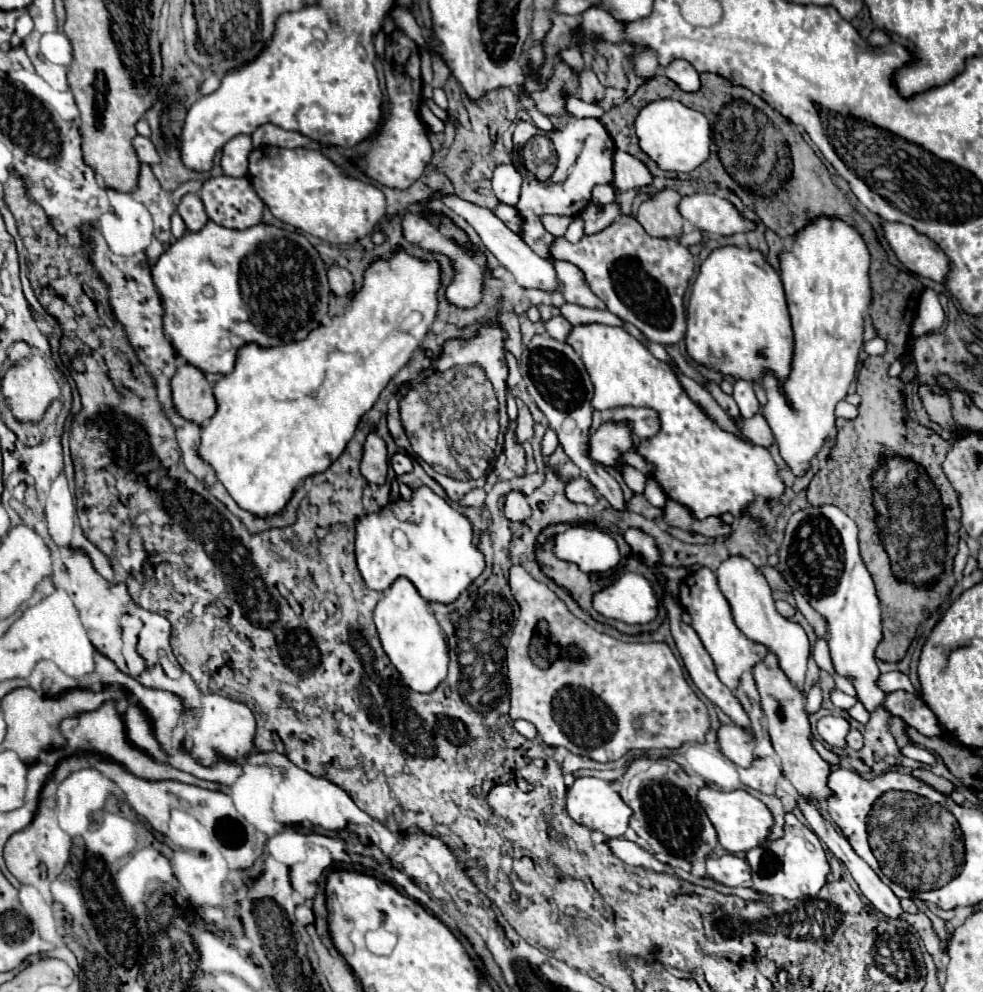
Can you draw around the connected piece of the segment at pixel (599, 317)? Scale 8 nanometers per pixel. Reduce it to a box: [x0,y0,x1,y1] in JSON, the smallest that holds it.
[560,304,622,326]

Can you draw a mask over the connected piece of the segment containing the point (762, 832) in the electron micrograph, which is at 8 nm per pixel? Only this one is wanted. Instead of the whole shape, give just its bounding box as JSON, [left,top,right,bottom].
[698,786,774,854]

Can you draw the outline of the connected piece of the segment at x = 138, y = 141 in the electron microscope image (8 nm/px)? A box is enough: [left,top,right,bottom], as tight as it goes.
[134,136,160,164]

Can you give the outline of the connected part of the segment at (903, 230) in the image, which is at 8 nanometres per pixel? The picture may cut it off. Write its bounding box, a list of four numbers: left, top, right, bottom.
[882,222,950,282]

